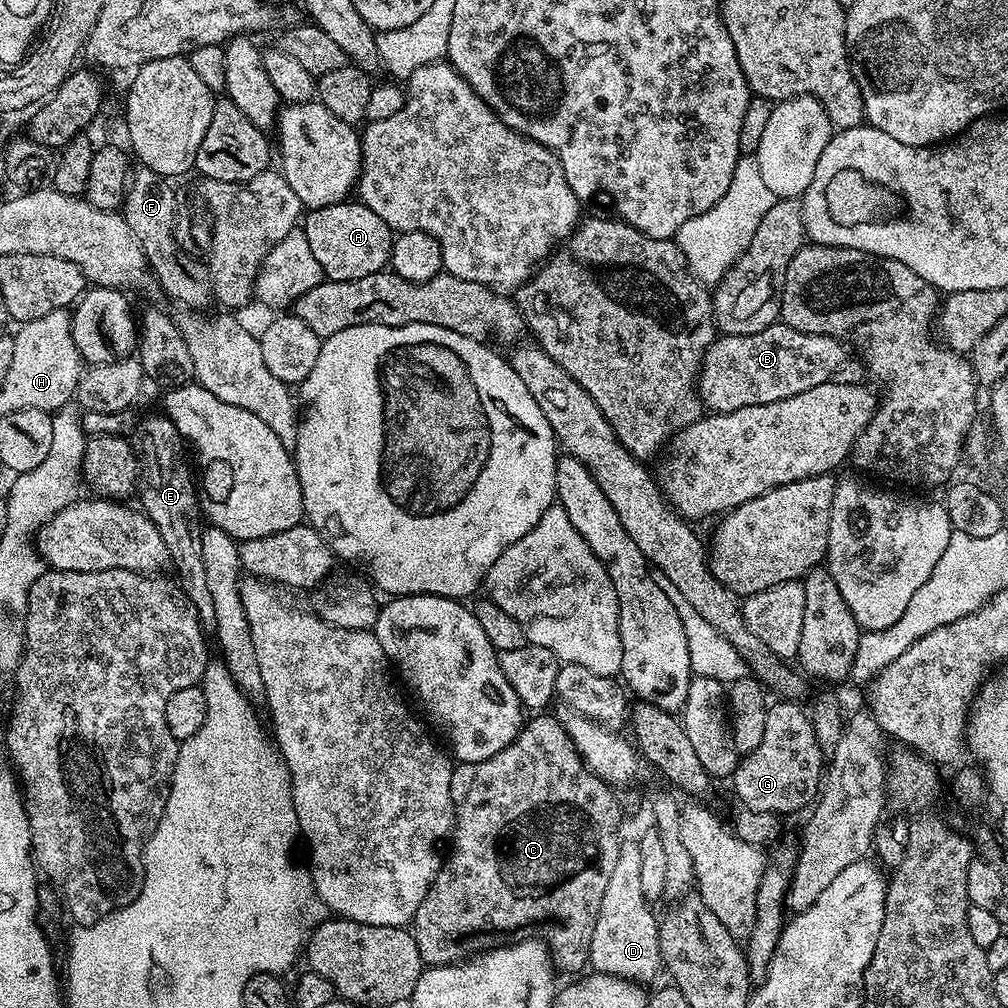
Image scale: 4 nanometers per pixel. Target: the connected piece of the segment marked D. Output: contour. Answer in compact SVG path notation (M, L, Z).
M625 839L618 850L614 874L610 874L610 886L606 886L606 894L602 894L602 906L588 951L588 964L602 974L635 980L644 986L647 980L654 979L662 972L662 961L658 916L652 913L653 905L646 894L642 894L641 863L639 843L635 839Z

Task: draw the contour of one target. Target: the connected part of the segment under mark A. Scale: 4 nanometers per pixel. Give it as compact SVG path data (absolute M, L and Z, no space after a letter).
M351 199L311 209L303 217L302 231L306 242L310 242L310 251L318 266L322 266L329 280L350 282L354 278L366 278L366 274L385 271L392 259L392 228L386 226L386 222L382 222L374 210Z

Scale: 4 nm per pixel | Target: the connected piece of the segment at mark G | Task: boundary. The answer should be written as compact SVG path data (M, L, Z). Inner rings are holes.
M784 698L780 701L781 704L773 703L769 707L766 714L766 734L762 734L762 742L758 742L756 749L747 753L737 763L736 771L730 777L730 783L743 807L759 812L785 814L784 812L796 812L799 808L807 809L817 799L821 791L822 773L826 768L826 757L819 749L809 713L803 707L800 709L798 706L800 704L791 699Z

